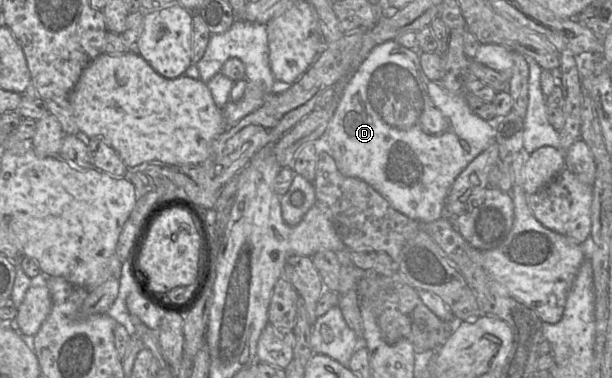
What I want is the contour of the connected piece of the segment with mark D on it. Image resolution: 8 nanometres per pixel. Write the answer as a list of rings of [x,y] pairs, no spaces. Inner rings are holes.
[[[388,40],[373,47],[344,88],[339,105],[323,137],[332,150],[332,157],[338,170],[344,176],[363,180],[380,193],[396,211],[413,220],[429,223],[446,216],[446,198],[455,179],[495,139],[495,130],[491,122],[480,118],[470,109],[465,98],[465,90],[462,93],[450,93],[438,82],[430,80],[425,75],[420,65],[419,52],[421,51],[415,51],[400,45],[396,40]]]

